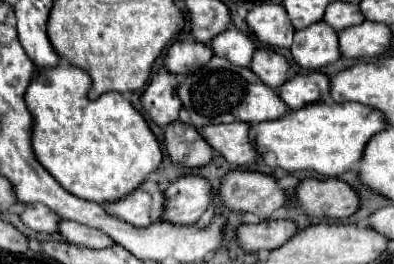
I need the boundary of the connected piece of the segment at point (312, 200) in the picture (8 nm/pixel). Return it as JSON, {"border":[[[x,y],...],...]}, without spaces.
{"border":[[[307,178],[299,184],[297,196],[309,216],[317,218],[347,218],[357,212],[357,192],[339,178]]]}

